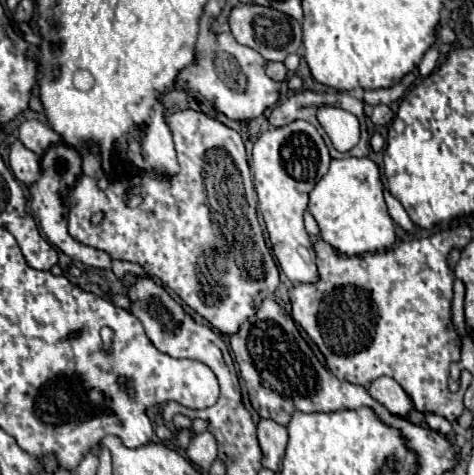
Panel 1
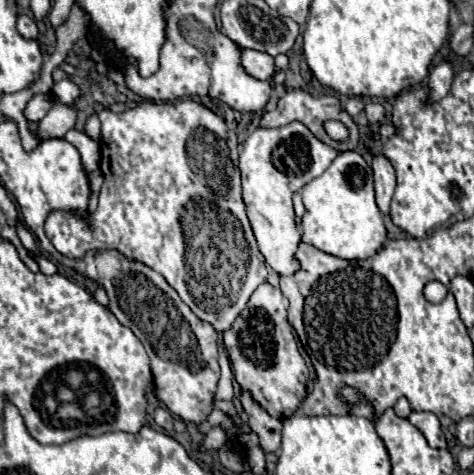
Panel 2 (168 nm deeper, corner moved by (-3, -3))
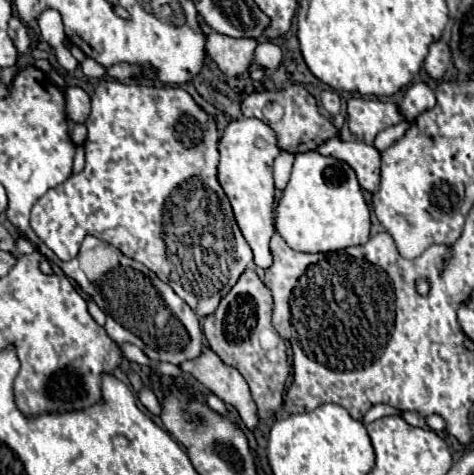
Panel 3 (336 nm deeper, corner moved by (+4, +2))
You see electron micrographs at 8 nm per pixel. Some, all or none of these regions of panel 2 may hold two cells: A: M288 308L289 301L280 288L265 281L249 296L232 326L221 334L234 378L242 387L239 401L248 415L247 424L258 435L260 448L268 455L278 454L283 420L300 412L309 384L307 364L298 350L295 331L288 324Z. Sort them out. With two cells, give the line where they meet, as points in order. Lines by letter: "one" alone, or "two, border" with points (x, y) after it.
A: two, border (242, 389), (245, 389), (271, 415), (282, 421)

